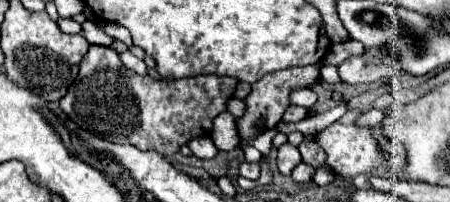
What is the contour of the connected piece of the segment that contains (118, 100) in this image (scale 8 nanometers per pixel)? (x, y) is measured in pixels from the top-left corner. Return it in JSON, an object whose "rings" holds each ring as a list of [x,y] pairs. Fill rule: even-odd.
{"rings":[[[91,45],[79,65],[77,79],[73,81],[63,101],[59,101],[59,107],[81,129],[105,141],[129,143],[141,151],[157,151],[159,155],[173,155],[191,137],[207,137],[211,133],[211,121],[215,115],[225,111],[225,103],[233,95],[235,85],[237,81],[233,77],[219,77],[219,75],[199,75],[199,77],[173,79],[173,81],[171,79],[157,81],[153,77],[139,77],[127,71],[127,67],[119,59],[119,53],[113,47]]]}

